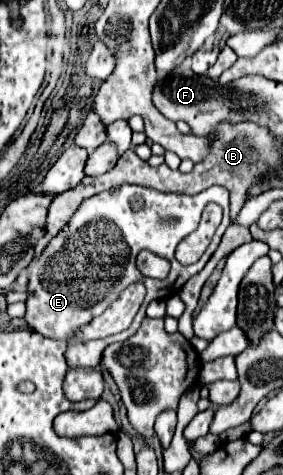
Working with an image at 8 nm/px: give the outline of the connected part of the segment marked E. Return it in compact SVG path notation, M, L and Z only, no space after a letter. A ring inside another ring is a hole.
M118 185L118 187L114 187L114 189L96 193L96 195L90 197L90 199L84 199L82 205L76 209L76 213L70 217L70 221L68 221L68 223L58 231L58 235L46 245L46 249L42 251L42 255L34 257L34 259L30 261L30 265L28 265L30 277L28 277L26 315L24 315L26 325L28 325L32 331L36 331L36 333L40 333L40 335L44 335L44 337L54 337L54 339L66 339L66 341L70 341L72 335L74 335L74 331L80 329L84 323L88 323L92 317L100 315L100 313L118 297L118 293L120 293L122 289L126 289L126 287L128 287L130 283L134 283L134 281L142 281L142 283L146 285L148 293L146 293L146 299L144 299L140 311L138 311L136 317L134 317L134 323L132 323L126 331L116 333L116 335L110 335L110 337L106 337L106 339L96 339L96 341L88 341L88 343L70 343L70 345L68 345L68 351L66 351L66 363L68 363L68 367L72 367L72 369L76 369L76 367L84 367L84 369L86 369L86 367L98 367L98 365L100 365L102 351L104 351L110 343L126 341L128 337L132 337L132 335L138 331L142 319L146 317L144 311L146 311L146 305L148 305L150 301L154 301L154 299L166 299L166 297L174 295L176 289L178 289L178 277L183 274L183 271L188 271L185 282L188 281L192 275L196 275L198 271L202 271L202 267L206 265L206 261L210 259L210 255L216 251L216 247L218 247L218 243L220 243L226 227L230 225L230 201L228 201L228 197L230 197L230 193L228 193L228 189L224 189L224 187L208 187L206 191L202 191L202 193L198 193L198 195L182 195L182 193L160 193L160 191L156 191L156 189L148 189L148 187L140 187L140 185ZM210 201L218 203L218 205L224 209L224 219L222 219L220 229L216 231L212 243L210 243L208 249L204 251L204 255L198 259L198 263L188 265L187 270L184 265L180 265L180 263L176 261L174 249L176 249L178 243L180 243L188 233L192 233L192 231L198 227L200 215L202 215L204 207L206 207ZM170 217L176 219L174 225L164 223L164 221L170 219ZM142 249L150 249L150 251L154 251L156 255L166 257L166 259L172 263L172 269L170 269L166 279L150 279L150 277L144 277L144 275L138 271L138 267L136 267L136 255L138 255L138 251L142 251Z

